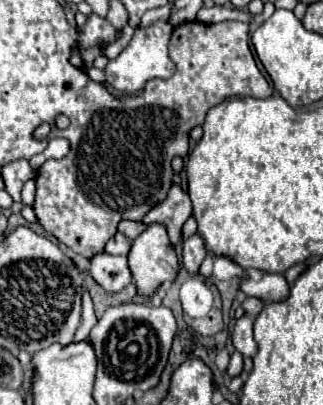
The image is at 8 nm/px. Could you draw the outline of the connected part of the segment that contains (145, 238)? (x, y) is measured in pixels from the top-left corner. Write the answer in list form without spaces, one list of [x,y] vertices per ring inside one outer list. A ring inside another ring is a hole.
[[[153,223],[133,243],[127,255],[137,295],[153,295],[165,281],[175,281],[179,259],[163,225]]]

